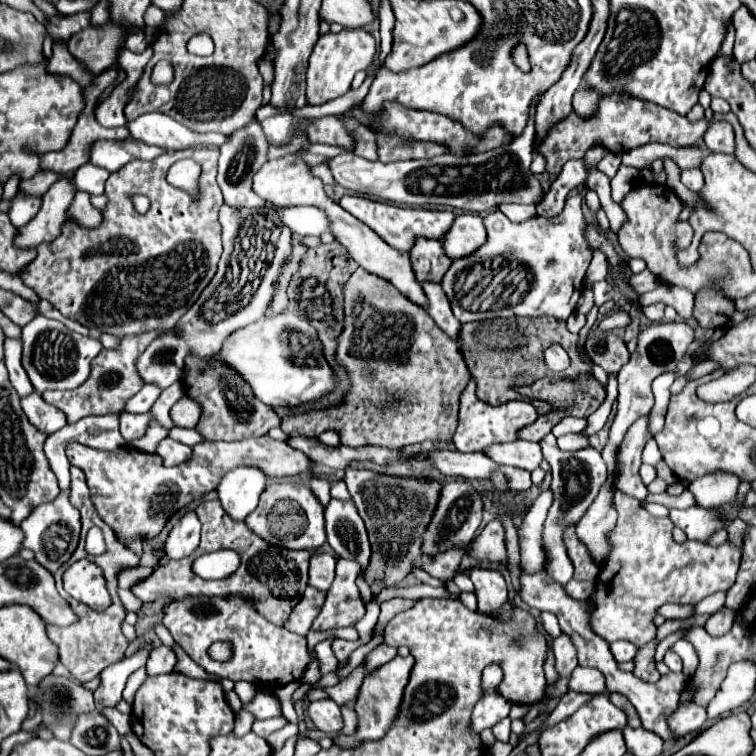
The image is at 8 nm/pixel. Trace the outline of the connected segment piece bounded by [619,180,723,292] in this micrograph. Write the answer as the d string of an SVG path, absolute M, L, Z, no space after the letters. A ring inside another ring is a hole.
M641 180L635 182L635 188L623 198L623 210L627 212L629 222L619 230L619 246L621 250L629 256L629 258L641 258L647 262L647 268L661 280L667 284L679 284L685 288L691 288L693 292L717 278L721 280L723 276L697 276L697 268L689 266L689 268L681 268L677 262L677 250L675 246L689 246L691 238L693 238L693 230L689 226L689 222L677 222L679 212L683 210L683 202L677 198L677 194L667 188L665 184L643 184ZM671 228L677 228L671 232Z

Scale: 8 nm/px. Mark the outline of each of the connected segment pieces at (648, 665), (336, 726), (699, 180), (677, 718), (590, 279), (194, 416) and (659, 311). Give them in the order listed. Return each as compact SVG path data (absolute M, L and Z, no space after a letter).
M653 638L651 642L647 642L645 646L637 648L637 654L633 658L635 662L635 670L633 674L645 682L657 682L659 680L659 672L655 668L655 660L653 660L653 654L655 654L655 648L657 648L657 638Z
M317 700L309 706L309 716L313 724L327 734L335 734L343 730L343 716L339 706L333 700Z
M683 170L681 180L689 190L695 190L695 192L703 186L703 176L701 176L699 170Z
M685 700L685 702L679 702L675 712L667 716L667 726L669 726L669 732L673 734L673 740L679 740L687 732L699 730L705 724L705 720L707 720L705 708L695 704L693 700Z
M599 250L594 251L591 263L585 275L585 287L590 289L595 282L606 279L607 273L608 264L606 255Z
M183 396L173 408L171 408L171 420L179 428L195 428L201 418L201 406L189 396Z
M657 302L657 304L643 307L643 314L645 314L651 322L661 322L661 320L663 320L663 310L665 310L665 304L663 304L663 302Z

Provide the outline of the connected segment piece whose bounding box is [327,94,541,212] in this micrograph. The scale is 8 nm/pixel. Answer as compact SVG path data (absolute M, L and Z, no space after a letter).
M537 94L531 102L531 116L521 132L511 144L501 148L471 154L471 156L451 156L445 152L441 156L429 160L405 160L405 162L369 162L359 158L357 154L339 154L327 160L327 166L337 184L361 194L361 196L379 196L397 204L441 204L453 206L461 210L487 212L497 208L503 202L515 204L531 204L541 200L541 184L535 174L529 172L529 164L533 160L533 144L535 144L535 106L541 100Z

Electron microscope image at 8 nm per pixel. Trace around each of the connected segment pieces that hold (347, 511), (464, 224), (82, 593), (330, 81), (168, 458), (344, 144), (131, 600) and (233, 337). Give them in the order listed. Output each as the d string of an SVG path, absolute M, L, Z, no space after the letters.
M331 498L325 508L325 530L329 546L345 560L353 560L367 568L371 564L371 544L361 516L353 502Z
M461 214L455 218L453 226L441 238L443 250L449 258L461 258L471 254L485 240L485 226L479 214Z
M75 562L63 574L65 590L91 610L105 610L111 604L102 569L93 562Z
M363 28L341 30L339 34L323 34L309 58L307 68L307 104L325 104L351 88L351 80L357 70L367 70L373 64L375 38Z
M165 438L157 446L157 454L163 458L163 462L167 466L177 466L177 464L183 464L191 458L191 448L181 442L175 442L171 438Z
M325 116L321 120L315 120L307 126L307 140L309 142L319 142L319 144L331 144L339 148L353 150L355 142L351 134L347 132L343 120L337 116Z
M119 588L118 594L126 610L137 613L141 608L142 602L128 590Z
M289 312L263 316L261 320L235 330L225 338L217 358L251 386L257 400L269 406L299 406L321 394L325 396L335 384L315 328Z

